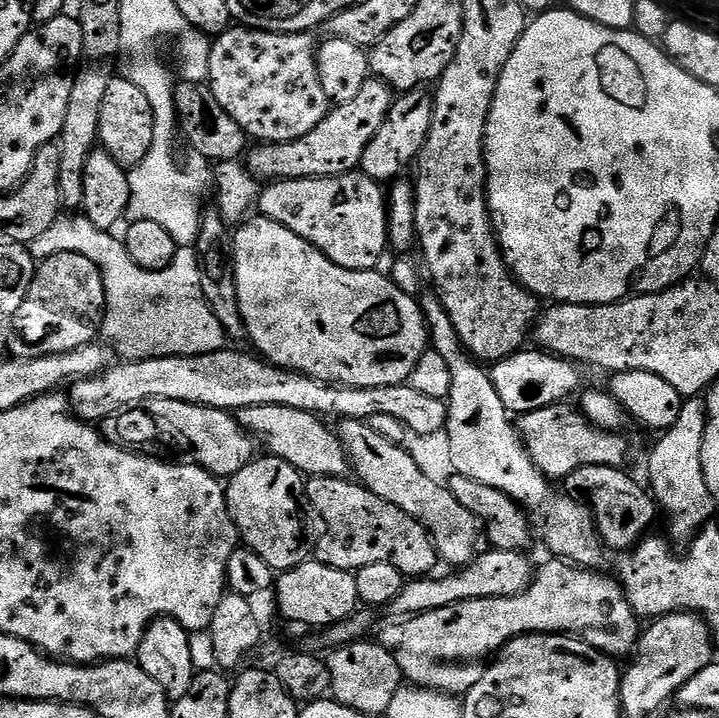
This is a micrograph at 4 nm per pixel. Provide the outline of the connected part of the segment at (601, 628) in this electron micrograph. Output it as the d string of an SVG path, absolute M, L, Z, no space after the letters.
M552 558L549 561L549 564L544 564L541 568L539 565L535 569L530 586L516 596L463 600L457 604L442 606L438 610L400 618L392 622L396 624L388 624L381 630L378 642L383 648L394 653L396 661L400 663L401 677L409 685L445 694L469 692L478 682L478 678L482 678L489 657L499 653L504 645L518 639L519 636L567 634L585 640L591 648L598 649L605 656L627 657L635 649L642 628L641 625L636 625L638 617L625 598L623 587L615 579L612 581L604 576L596 576L600 574L571 562L559 558Z

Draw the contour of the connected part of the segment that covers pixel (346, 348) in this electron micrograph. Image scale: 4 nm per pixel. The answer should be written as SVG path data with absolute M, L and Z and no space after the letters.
M259 214L253 216L235 229L232 238L238 306L247 339L252 339L251 347L277 368L290 368L328 384L369 388L405 383L418 358L430 348L424 309L417 297L398 290L396 283L380 270L346 270L323 256L310 242L286 230L286 226Z

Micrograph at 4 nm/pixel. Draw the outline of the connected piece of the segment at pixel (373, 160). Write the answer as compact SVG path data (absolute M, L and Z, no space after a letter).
M416 88L413 92L397 95L393 99L390 114L386 122L382 122L382 130L374 134L370 146L366 146L366 154L362 154L359 171L363 175L377 182L392 182L403 173L400 171L408 163L411 165L419 157L430 130L433 99L433 93L424 88Z

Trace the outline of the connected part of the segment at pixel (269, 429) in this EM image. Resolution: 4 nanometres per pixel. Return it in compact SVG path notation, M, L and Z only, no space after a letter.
M250 406L239 409L238 419L249 434L268 447L265 449L271 455L290 462L290 466L294 466L305 477L339 476L344 478L349 475L348 455L344 453L344 448L340 445L339 435L333 429L331 432L324 425L327 423L321 417L302 410L294 410L290 406Z

